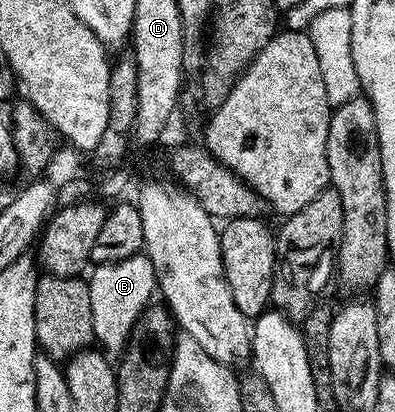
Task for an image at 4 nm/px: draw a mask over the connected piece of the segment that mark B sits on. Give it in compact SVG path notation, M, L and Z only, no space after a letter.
M140 252L125 260L104 262L96 265L94 269L90 271L91 278L86 279L89 288L89 308L93 308L94 341L108 355L119 356L131 340L131 331L134 330L135 323L152 301L151 293L156 293L153 264L146 253Z

